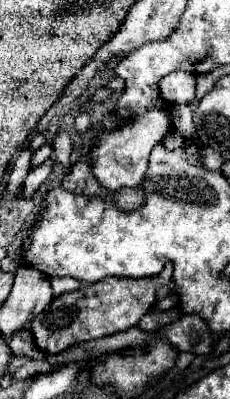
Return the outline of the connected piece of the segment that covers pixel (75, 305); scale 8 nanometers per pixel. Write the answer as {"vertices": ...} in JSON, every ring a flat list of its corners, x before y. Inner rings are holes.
{"vertices":[[166,265,162,273,154,277,146,277,146,279,106,277,78,291,62,293,60,297,54,297,54,301,44,313,32,319,30,323,32,339,40,351,48,355,56,355,76,343,108,337,118,331,126,331,134,327,138,319,152,309,156,301,156,291,170,285,170,281,172,281,172,265]]}

